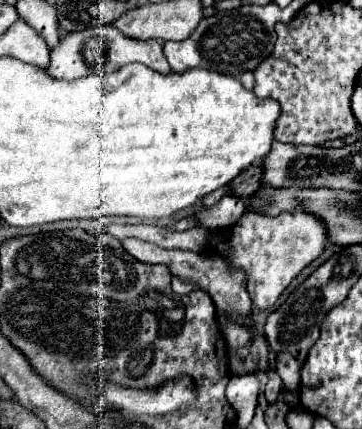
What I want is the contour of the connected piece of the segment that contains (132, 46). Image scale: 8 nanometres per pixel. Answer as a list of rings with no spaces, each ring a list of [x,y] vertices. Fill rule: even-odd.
[[[103,25],[95,29],[85,29],[81,33],[67,33],[59,39],[59,45],[51,49],[51,61],[49,67],[45,67],[47,75],[53,75],[57,79],[77,79],[91,73],[113,73],[119,67],[127,63],[143,63],[159,73],[169,73],[171,67],[163,55],[161,41],[149,39],[149,41],[137,41],[121,35],[113,25]]]

